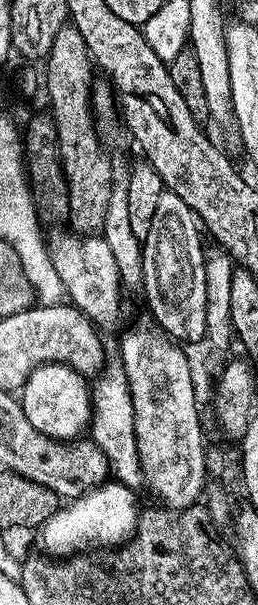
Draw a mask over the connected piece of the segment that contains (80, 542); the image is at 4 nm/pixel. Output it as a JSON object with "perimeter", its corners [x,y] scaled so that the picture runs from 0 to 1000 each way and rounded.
{"perimeter":[[[407,797],[275,825],[163,868],[155,884],[167,902],[182,906],[174,911],[213,912],[194,916],[225,922],[267,922],[337,909],[426,909],[484,899],[535,873],[543,833],[519,828],[519,820],[516,807],[461,797]]]}

